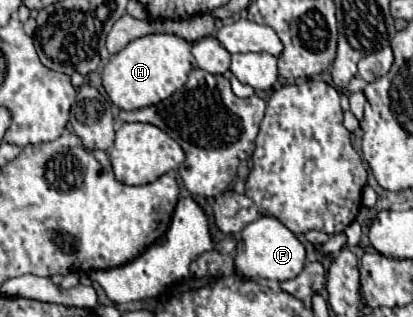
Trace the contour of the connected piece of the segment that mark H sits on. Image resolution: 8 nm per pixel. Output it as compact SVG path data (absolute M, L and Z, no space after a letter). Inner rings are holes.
M146 35L128 43L102 71L102 85L112 103L124 111L156 105L184 87L192 71L190 43L176 35Z

